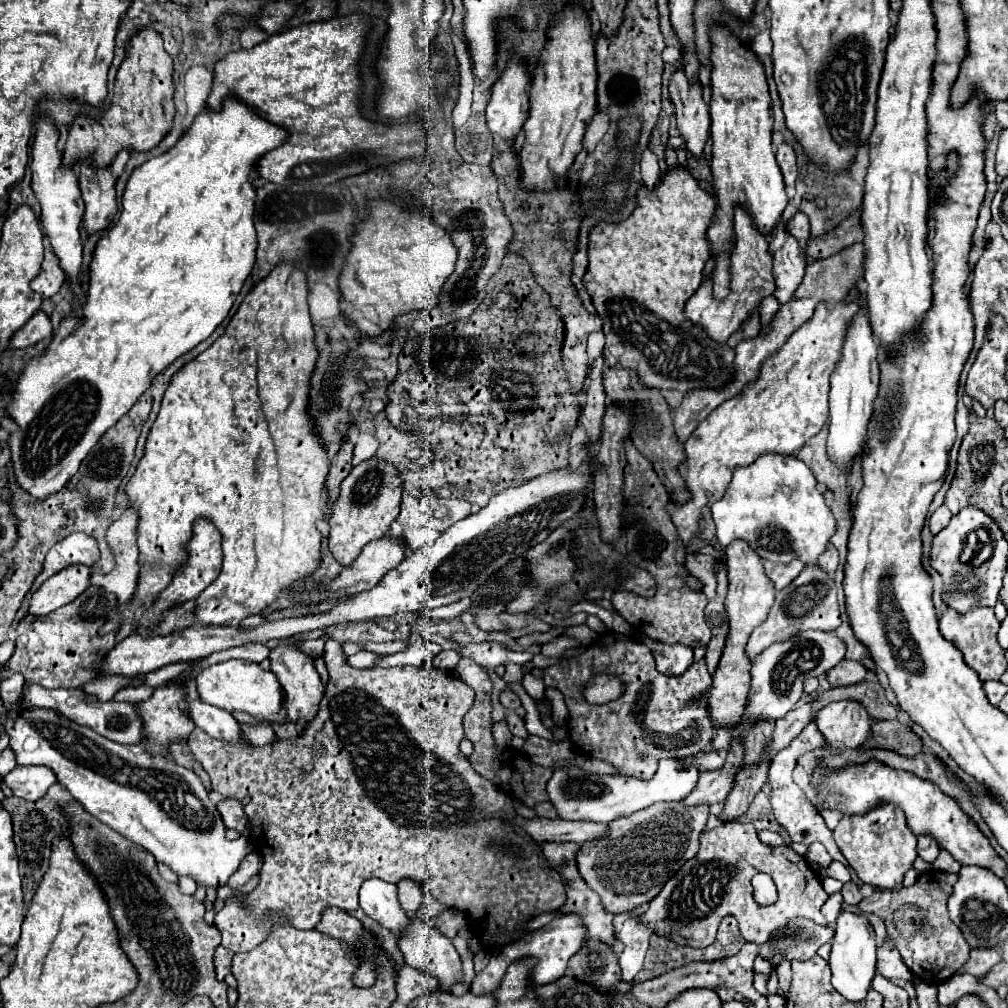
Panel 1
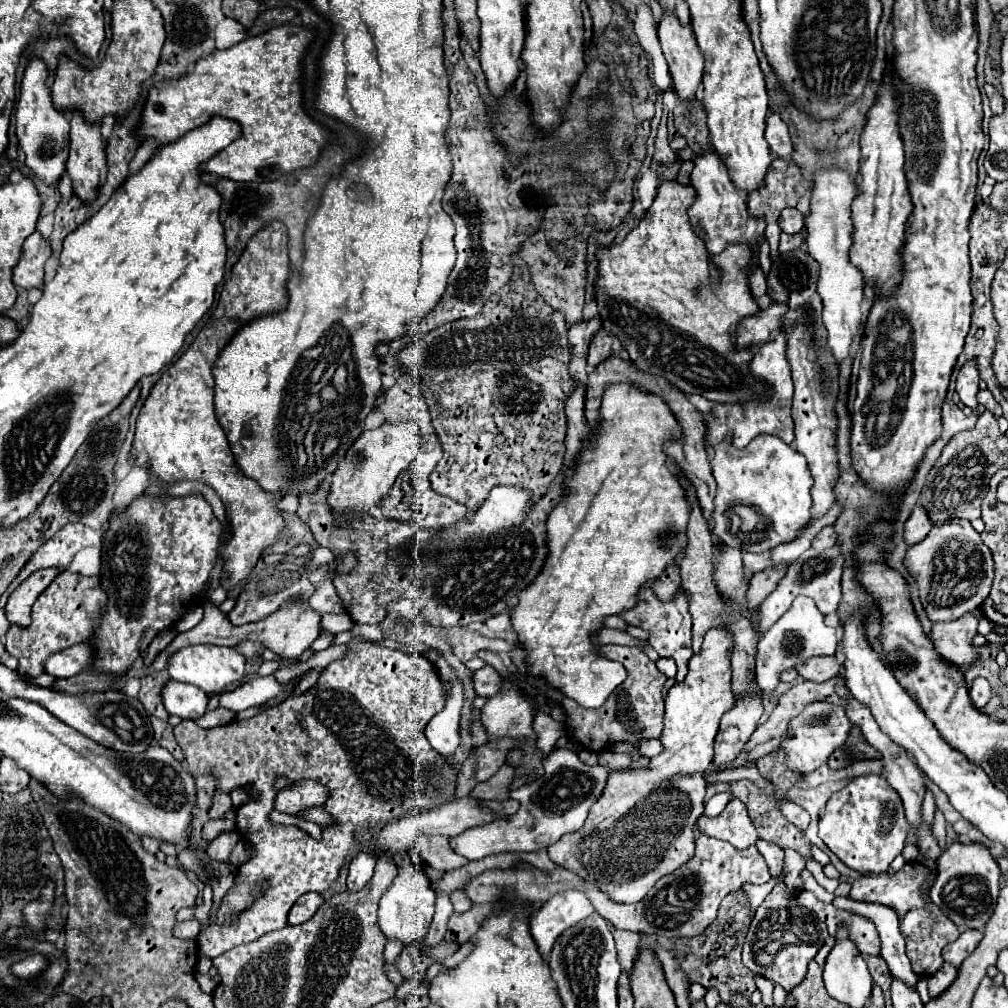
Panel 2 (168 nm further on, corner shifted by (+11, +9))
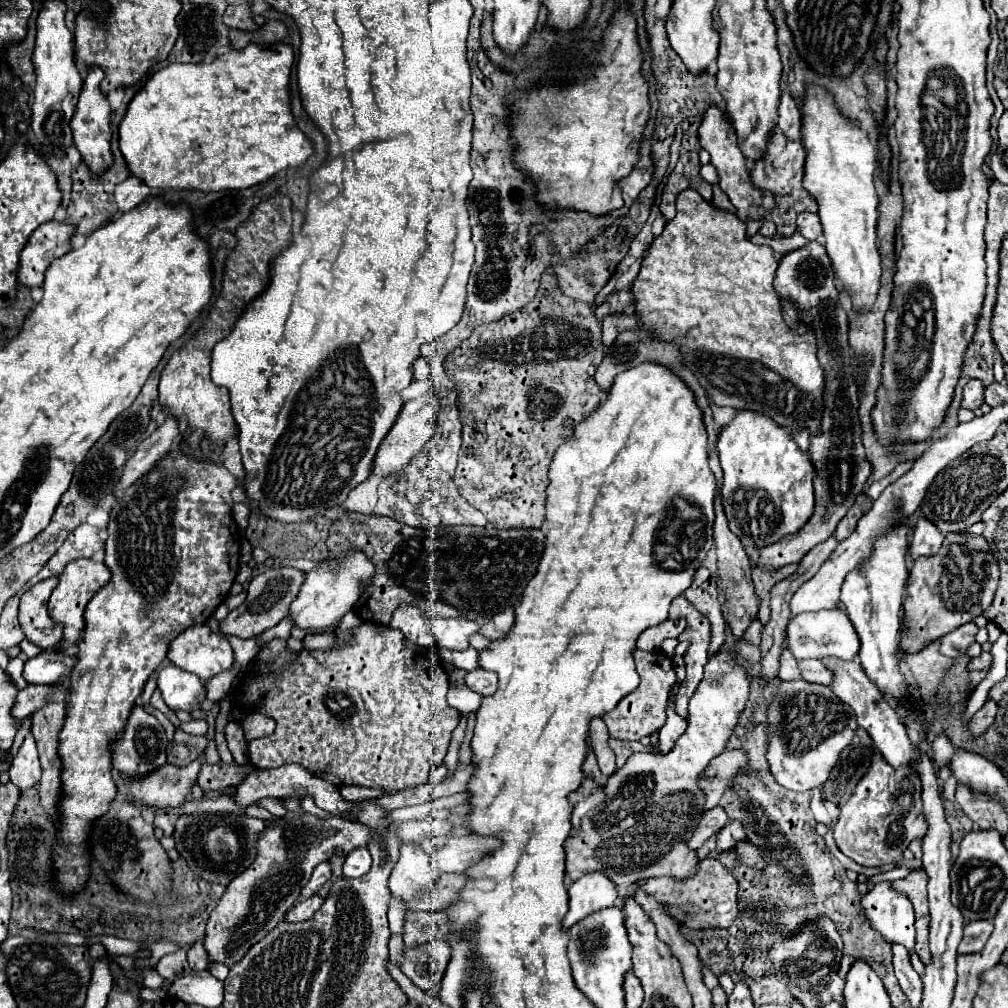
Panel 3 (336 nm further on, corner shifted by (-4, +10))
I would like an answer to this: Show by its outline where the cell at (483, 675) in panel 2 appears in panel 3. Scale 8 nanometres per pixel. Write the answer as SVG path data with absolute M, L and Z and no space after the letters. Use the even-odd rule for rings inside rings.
M478 668L478 670L466 674L466 686L468 686L470 690L486 696L486 694L490 694L490 692L496 692L498 682L496 682L496 676L494 676L494 674L490 674L488 670L480 670L480 668Z

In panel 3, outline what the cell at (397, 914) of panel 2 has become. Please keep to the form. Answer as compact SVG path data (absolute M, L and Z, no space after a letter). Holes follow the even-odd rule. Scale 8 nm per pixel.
M404 842L400 846L400 860L392 868L388 886L402 900L410 900L412 894L420 894L438 872L432 866L432 858L424 852L420 844Z

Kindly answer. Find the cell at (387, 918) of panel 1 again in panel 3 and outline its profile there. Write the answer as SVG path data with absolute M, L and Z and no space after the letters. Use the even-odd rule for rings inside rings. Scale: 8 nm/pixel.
M356 848L356 850L348 852L346 862L342 866L342 872L348 878L360 878L362 874L368 872L368 866L370 864L372 864L372 858L370 858L368 850L366 848Z

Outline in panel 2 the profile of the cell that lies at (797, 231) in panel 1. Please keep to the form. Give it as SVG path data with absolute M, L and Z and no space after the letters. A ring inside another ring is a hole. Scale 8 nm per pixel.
M785 209L785 211L781 211L779 227L781 227L785 233L789 233L789 235L799 233L799 231L803 229L803 223L805 223L805 219L803 219L803 215L801 215L797 209Z

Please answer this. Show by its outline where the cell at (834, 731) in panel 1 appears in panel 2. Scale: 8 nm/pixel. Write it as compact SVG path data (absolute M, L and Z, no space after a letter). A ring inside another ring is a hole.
M811 703L805 707L805 711L791 719L789 731L785 733L785 739L781 741L781 749L787 755L787 765L795 773L809 773L815 771L829 759L829 755L841 747L849 735L849 729L853 723L845 715L845 711L833 703Z

